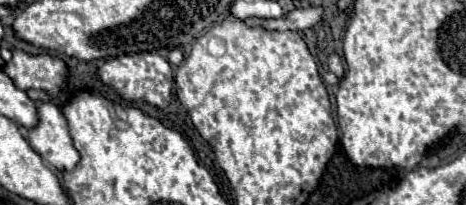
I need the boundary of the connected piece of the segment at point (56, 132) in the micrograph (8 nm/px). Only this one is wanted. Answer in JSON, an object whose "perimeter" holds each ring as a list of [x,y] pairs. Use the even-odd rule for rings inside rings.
{"perimeter":[[[36,100],[34,104],[38,110],[38,124],[34,128],[28,128],[28,144],[42,156],[44,162],[56,170],[72,170],[80,160],[80,154],[72,146],[68,124],[62,112],[50,102]]]}

